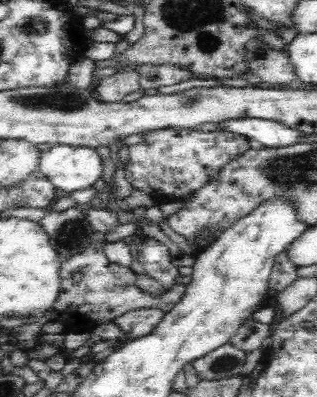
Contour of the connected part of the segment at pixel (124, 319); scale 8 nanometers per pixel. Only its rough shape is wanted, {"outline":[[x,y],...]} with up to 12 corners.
{"outline":[[161,308],[127,312],[112,322],[137,339],[150,334],[165,314]]}

